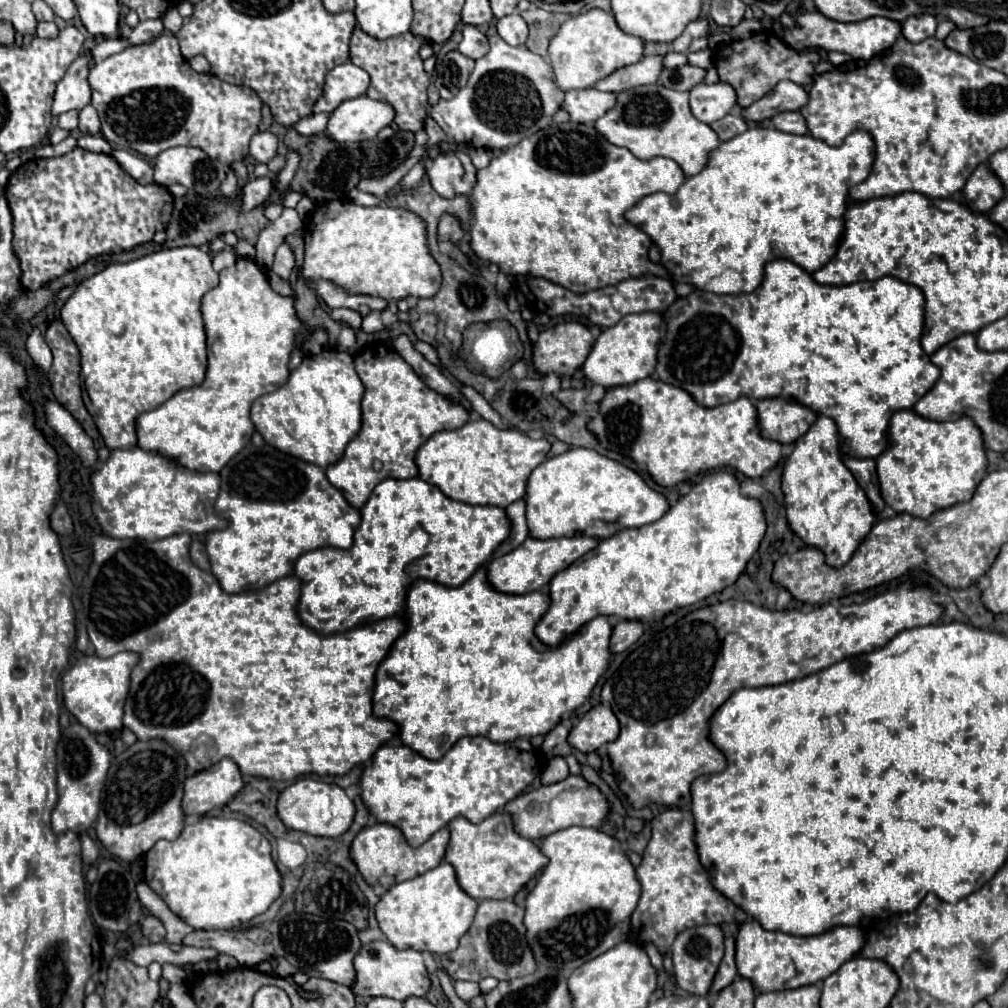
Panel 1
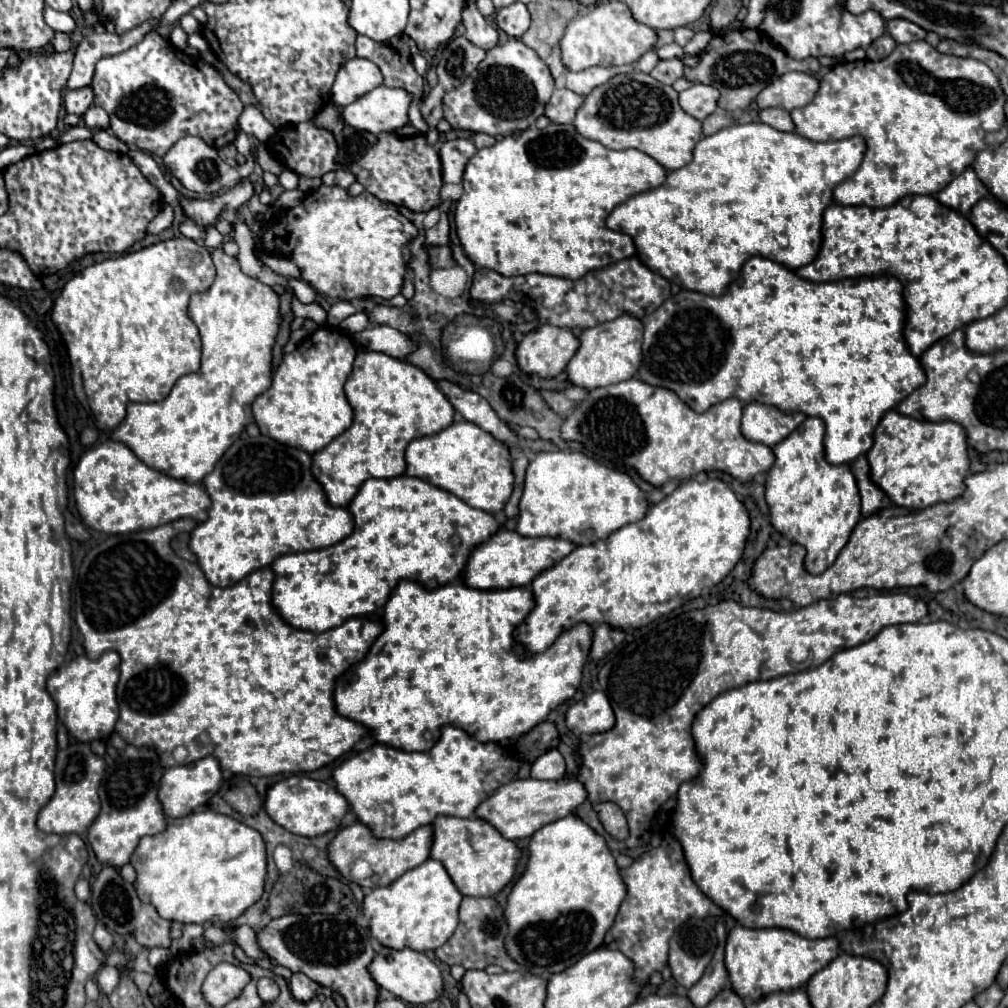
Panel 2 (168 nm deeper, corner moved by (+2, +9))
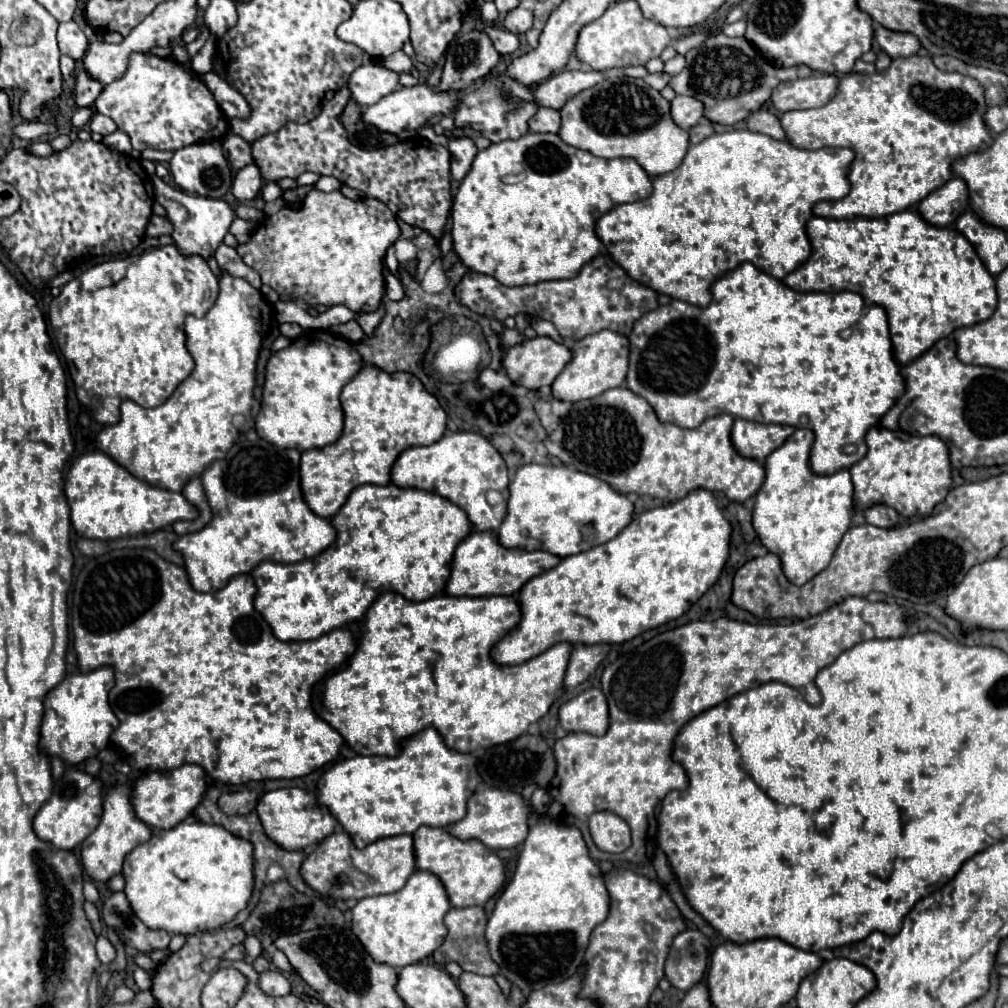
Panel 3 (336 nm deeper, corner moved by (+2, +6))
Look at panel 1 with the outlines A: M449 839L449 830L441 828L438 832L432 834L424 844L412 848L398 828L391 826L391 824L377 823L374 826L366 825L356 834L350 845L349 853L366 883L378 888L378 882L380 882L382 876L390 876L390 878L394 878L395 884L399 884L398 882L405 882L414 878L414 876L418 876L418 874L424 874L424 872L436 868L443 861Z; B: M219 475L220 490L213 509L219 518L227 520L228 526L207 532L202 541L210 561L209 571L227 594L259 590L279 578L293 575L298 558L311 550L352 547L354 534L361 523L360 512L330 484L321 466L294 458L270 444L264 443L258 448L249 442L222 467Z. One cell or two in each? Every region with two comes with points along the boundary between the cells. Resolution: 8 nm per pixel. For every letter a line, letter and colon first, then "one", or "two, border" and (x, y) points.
A: one
B: one

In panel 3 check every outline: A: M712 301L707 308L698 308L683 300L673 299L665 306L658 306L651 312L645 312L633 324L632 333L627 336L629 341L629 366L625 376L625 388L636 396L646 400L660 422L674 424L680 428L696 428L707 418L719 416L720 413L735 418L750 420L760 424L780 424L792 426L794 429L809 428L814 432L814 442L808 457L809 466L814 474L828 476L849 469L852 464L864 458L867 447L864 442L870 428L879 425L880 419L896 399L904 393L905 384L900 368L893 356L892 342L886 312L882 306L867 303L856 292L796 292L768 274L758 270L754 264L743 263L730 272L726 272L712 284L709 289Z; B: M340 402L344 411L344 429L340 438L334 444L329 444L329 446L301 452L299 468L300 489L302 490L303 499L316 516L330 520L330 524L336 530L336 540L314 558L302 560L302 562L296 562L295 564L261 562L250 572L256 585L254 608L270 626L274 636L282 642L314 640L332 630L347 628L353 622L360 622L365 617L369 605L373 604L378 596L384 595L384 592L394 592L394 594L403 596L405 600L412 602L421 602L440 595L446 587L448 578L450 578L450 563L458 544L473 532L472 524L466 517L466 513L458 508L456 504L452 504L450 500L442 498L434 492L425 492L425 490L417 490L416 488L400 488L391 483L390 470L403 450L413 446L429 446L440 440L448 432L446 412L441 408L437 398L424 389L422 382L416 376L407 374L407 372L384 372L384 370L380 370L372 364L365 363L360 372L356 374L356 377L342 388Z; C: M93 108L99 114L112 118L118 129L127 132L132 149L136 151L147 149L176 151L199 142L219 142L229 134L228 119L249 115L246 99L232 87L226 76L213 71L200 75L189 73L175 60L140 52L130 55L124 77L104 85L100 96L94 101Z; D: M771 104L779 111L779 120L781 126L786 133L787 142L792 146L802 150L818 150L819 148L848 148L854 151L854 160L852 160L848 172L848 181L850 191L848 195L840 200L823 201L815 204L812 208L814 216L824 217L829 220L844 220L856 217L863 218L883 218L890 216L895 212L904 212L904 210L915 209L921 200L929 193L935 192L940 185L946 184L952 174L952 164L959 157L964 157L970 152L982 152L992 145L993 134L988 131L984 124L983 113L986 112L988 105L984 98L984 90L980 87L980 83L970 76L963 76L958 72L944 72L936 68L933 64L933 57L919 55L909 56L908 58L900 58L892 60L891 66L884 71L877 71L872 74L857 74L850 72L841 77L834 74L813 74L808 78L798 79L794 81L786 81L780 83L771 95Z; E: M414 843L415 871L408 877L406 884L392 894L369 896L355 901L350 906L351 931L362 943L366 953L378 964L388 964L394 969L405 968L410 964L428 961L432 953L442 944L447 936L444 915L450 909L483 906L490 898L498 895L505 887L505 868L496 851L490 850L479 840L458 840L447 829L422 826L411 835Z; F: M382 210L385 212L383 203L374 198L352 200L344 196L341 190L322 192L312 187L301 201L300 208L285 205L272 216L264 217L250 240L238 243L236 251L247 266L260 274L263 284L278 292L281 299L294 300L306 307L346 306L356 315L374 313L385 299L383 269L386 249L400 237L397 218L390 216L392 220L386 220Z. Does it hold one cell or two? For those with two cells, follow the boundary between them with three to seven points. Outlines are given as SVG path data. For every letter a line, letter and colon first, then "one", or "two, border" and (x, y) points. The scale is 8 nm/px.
A: one
B: two, border (390, 483), (384, 485), (363, 483), (358, 485), (329, 519)
C: two, border (198, 75), (197, 77), (211, 94), (227, 119)
D: two, border (839, 77), (837, 90), (822, 105), (805, 109), (791, 109), (780, 114)
E: two, border (415, 871), (429, 871), (441, 883), (447, 900), (453, 906)
F: one

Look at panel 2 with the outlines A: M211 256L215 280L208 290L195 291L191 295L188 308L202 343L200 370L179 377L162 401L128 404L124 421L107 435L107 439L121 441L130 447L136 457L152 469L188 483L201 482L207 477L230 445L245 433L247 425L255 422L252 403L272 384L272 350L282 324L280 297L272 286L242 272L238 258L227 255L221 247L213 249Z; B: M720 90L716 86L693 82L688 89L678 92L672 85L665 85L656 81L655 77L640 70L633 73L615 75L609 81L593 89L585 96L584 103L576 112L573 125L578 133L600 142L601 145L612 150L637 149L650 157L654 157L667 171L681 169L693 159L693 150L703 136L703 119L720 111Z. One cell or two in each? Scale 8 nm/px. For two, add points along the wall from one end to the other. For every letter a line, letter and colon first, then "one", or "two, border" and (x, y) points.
A: one
B: two, border (679, 92), (679, 104), (689, 114), (702, 121)

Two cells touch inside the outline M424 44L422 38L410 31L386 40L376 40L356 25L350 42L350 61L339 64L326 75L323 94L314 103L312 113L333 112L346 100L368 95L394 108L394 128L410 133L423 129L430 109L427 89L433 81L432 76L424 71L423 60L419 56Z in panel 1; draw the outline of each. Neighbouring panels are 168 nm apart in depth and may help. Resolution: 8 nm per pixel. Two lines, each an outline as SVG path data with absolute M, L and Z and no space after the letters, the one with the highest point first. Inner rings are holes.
M358 25L354 28L350 42L350 61L370 76L370 86L366 95L374 100L387 102L396 112L394 128L410 133L423 129L430 109L427 89L433 78L424 70L419 50L425 44L422 38L405 32L386 40L376 40L368 36Z
M352 61L339 64L326 75L323 94L314 103L312 113L333 112L342 102L366 95L369 86L368 72Z

